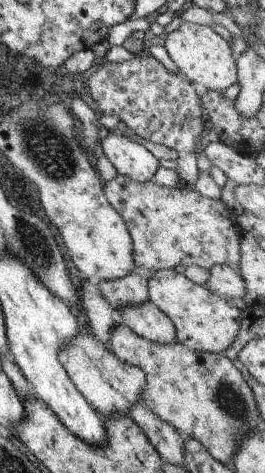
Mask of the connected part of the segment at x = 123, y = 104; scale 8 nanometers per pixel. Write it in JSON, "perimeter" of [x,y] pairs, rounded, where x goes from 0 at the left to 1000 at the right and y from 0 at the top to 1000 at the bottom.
{"perimeter":[[[547,104],[525,123],[445,133],[392,129],[366,133],[317,159],[313,180],[328,182],[332,216],[362,239],[426,241],[498,275],[532,296],[642,307],[668,323],[664,345],[675,389],[728,397],[740,370],[736,302],[781,271],[758,254],[762,216],[755,188],[660,146],[626,146]]]}

